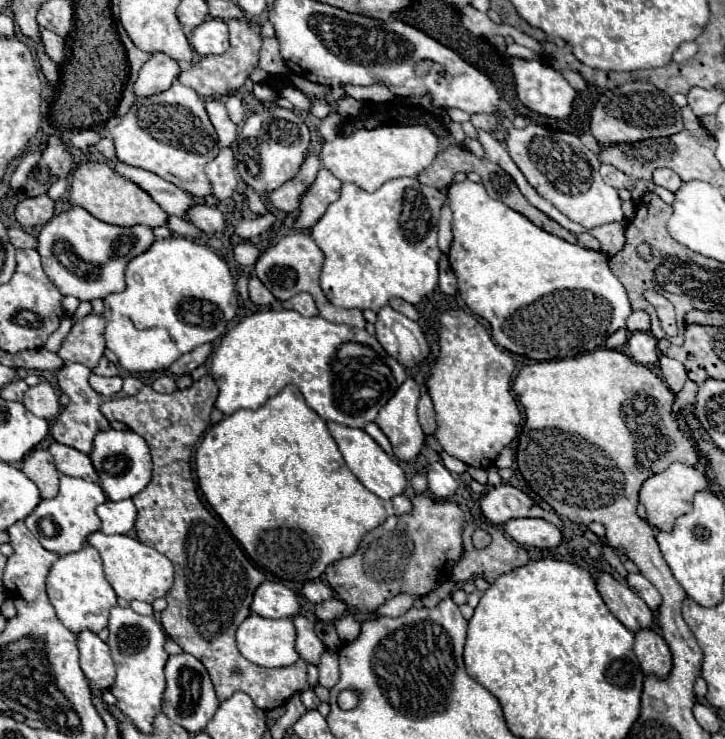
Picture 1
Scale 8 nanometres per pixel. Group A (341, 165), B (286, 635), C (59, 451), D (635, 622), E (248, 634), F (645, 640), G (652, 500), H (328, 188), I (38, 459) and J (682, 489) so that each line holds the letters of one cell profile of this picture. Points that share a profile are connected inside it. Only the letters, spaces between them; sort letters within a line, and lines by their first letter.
A
B E
C
D
F
G J
H
I

